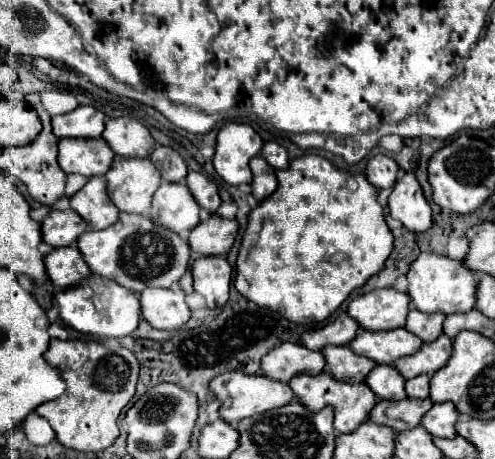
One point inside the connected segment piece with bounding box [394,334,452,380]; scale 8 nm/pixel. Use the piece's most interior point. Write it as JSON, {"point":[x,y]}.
{"point":[430,357]}

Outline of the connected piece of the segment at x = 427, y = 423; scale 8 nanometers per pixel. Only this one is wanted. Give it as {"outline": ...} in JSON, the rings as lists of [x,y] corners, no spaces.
{"outline":[[[434,404],[422,418],[422,428],[438,438],[456,438],[458,432],[454,432],[454,422],[458,422],[458,418],[458,410],[452,404]]]}

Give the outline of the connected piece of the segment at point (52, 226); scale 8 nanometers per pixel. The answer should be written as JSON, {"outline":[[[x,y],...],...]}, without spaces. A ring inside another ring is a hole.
{"outline":[[[50,210],[42,222],[42,240],[54,248],[76,244],[88,224],[74,210]]]}

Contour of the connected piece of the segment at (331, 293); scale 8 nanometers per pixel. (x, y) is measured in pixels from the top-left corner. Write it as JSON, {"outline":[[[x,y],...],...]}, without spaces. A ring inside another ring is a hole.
{"outline":[[[304,154],[294,158],[286,170],[278,170],[276,178],[278,190],[248,214],[248,226],[236,258],[234,286],[250,302],[270,308],[294,324],[312,326],[326,320],[354,290],[384,268],[394,238],[384,222],[382,206],[376,202],[378,190],[364,176],[360,176],[356,192],[350,192],[350,176],[346,172],[340,172],[318,154]]]}

